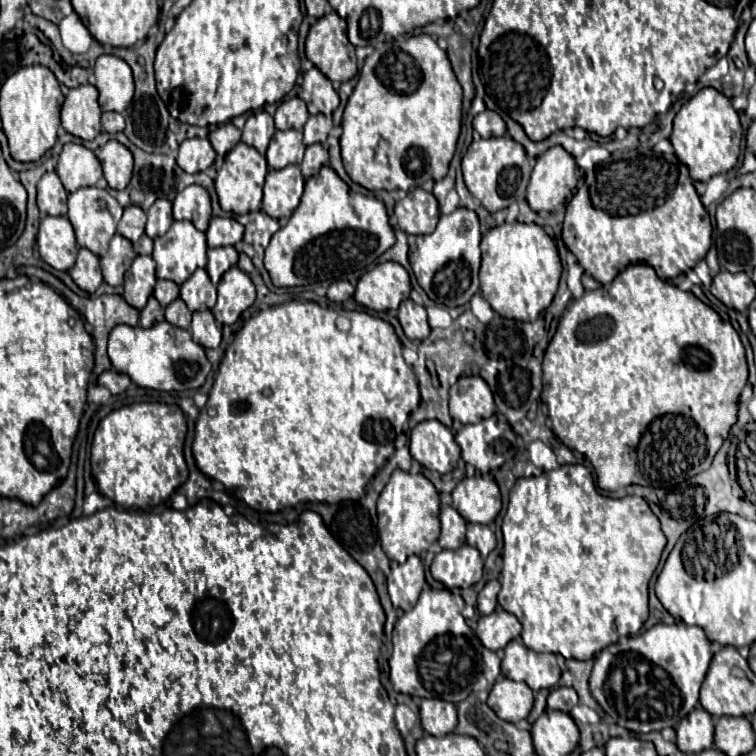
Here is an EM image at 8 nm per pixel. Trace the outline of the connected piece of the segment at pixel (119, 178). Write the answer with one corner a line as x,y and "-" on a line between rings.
108,140
98,152
98,158
102,162
104,178
108,180
110,188
124,190
132,178
132,152
118,140

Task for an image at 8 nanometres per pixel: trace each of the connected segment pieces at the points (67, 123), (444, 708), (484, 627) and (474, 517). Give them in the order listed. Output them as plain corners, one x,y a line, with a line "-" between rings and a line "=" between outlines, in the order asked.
82,84
70,88
66,102
62,106
62,126
66,132
82,138
94,140
102,126
100,126
100,104
98,104
98,90
92,84
=
424,698
420,704
420,718
422,728
432,736
450,734
458,724
456,706
440,698
=
496,608
490,616
482,616
478,620
476,636
488,650
500,650
510,640
516,640
522,632
522,626
514,614
508,614
504,608
=
480,474
464,478
454,490
452,498
456,510
464,514
466,522
492,524
500,512
500,490
494,480
484,480

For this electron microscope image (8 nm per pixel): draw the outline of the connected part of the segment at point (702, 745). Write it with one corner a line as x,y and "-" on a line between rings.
694,708
692,714
684,716
676,728
678,748
686,754
698,754
712,748
714,744
714,724
712,716
702,708

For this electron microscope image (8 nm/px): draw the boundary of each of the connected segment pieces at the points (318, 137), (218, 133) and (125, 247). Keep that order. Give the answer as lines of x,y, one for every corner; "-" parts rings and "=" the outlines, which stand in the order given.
321,113
316,114
316,116
310,116
303,128
304,145
310,146
314,143
323,143
324,140
327,140
333,125
331,116
326,116
=
226,122
226,124
216,126
208,136
210,136
210,142
212,142
214,150
220,156
224,156
226,152
230,152
240,142
240,134
242,132
232,122
=
116,234
110,242
108,254
104,258
100,258
104,280
110,286
120,286
124,282
124,272
128,270
128,266
132,264
134,258
136,258
136,252
132,248
132,242
128,242
124,236

